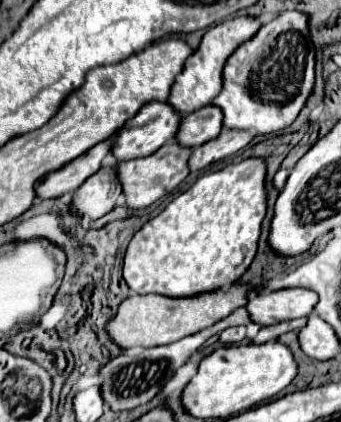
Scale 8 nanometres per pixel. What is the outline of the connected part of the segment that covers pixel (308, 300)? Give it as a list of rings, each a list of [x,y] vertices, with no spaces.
[[[279,289],[249,295],[247,313],[257,325],[275,325],[283,319],[297,319],[313,313],[317,295],[309,289]]]

